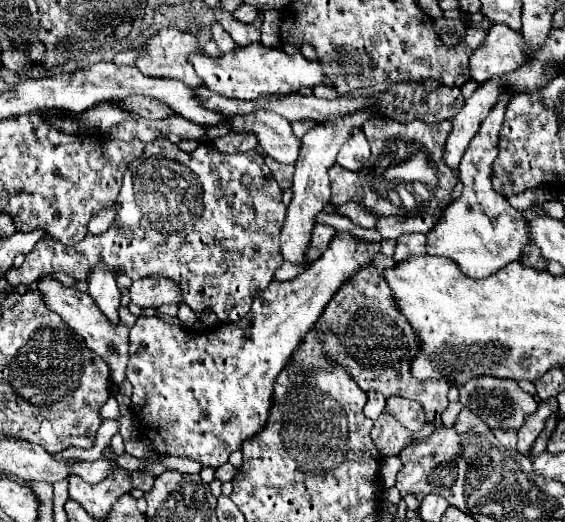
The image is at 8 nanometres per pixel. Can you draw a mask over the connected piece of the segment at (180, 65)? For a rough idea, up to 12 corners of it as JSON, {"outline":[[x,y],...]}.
{"outline":[[176,26],[146,40],[136,66],[144,76],[204,80],[188,62],[198,38]]}

